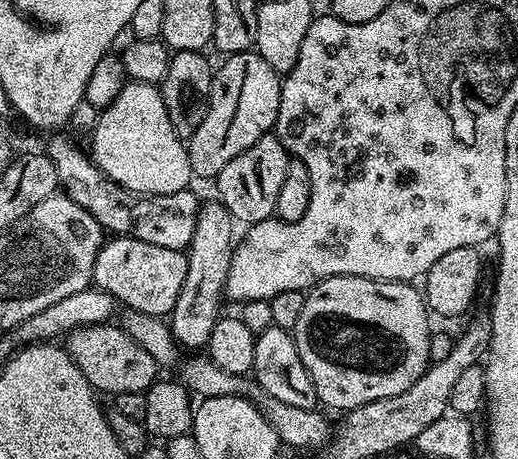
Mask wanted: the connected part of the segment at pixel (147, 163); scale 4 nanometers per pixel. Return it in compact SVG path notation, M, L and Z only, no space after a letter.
M130 81L107 109L97 114L89 152L102 172L135 195L168 195L191 184L190 150L176 135L159 86Z

